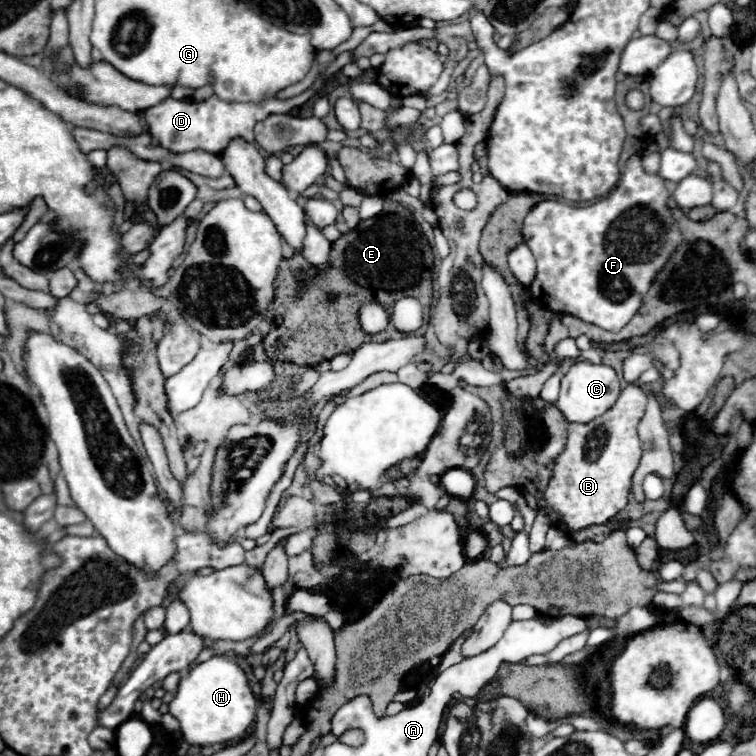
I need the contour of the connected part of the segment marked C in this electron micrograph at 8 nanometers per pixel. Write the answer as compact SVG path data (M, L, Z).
M577 361L571 365L571 369L567 371L567 375L563 375L561 379L561 393L557 399L557 409L565 415L567 421L575 421L575 423L589 423L595 417L599 417L601 413L605 413L619 397L621 393L621 377L619 373L601 363L589 363L589 361Z

